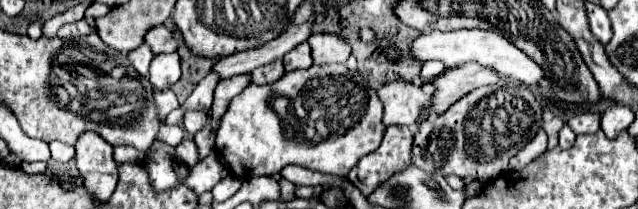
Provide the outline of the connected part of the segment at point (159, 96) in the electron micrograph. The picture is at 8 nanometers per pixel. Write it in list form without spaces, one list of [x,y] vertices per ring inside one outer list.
[[[156,90],[156,106],[158,106],[160,118],[164,120],[168,116],[168,112],[180,108],[182,104],[178,102],[178,98],[176,98],[176,94],[172,90],[162,90],[162,92]]]

